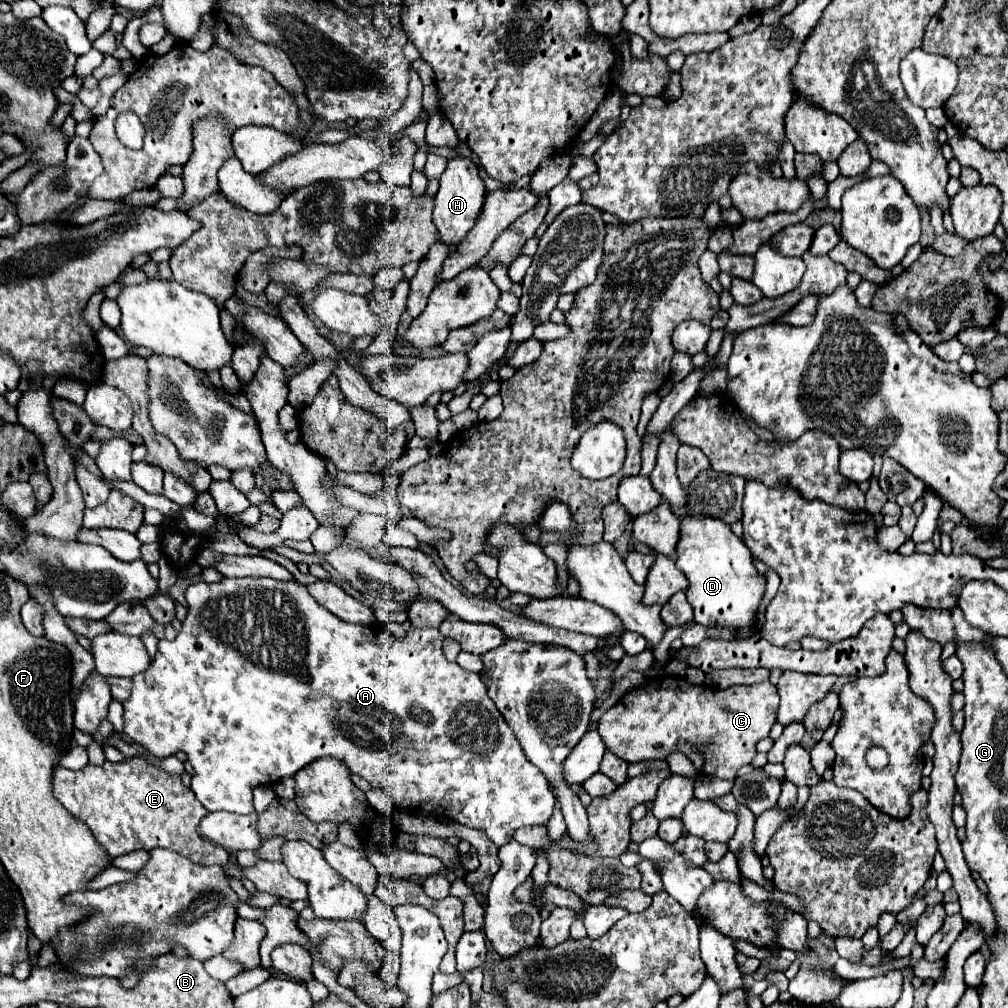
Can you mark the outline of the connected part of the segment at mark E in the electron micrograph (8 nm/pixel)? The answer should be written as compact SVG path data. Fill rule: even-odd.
M131 758L119 764L105 760L101 766L87 764L83 770L55 768L53 794L67 808L67 812L89 826L97 842L111 856L123 856L135 850L167 848L195 864L225 866L229 854L205 840L197 826L207 810L197 802L195 794L181 784L179 776L151 768L143 758Z

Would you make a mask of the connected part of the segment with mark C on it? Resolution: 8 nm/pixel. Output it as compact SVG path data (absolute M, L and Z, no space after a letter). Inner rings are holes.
M663 675L661 678L647 680L639 688L623 694L619 702L601 716L597 730L607 748L625 762L667 758L671 752L679 750L691 758L699 774L733 780L737 770L749 764L757 754L755 744L761 738L769 736L769 730L775 724L777 706L777 688L768 681L753 686L731 686L727 690L713 690L709 686L693 686L685 678Z

